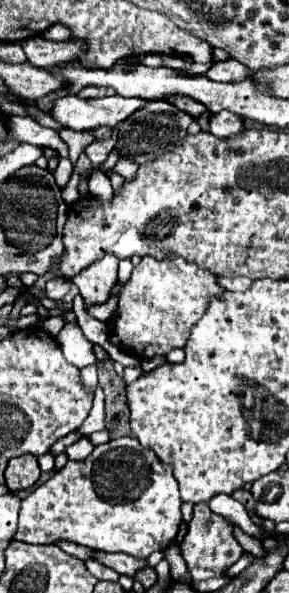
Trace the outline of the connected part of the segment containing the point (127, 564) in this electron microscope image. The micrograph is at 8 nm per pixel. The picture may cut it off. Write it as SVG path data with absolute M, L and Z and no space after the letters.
M93 550L93 558L105 566L117 570L119 574L127 574L127 576L133 576L139 568L147 566L145 560L137 560L137 558L127 556L127 554L109 554L109 552L95 552Z

